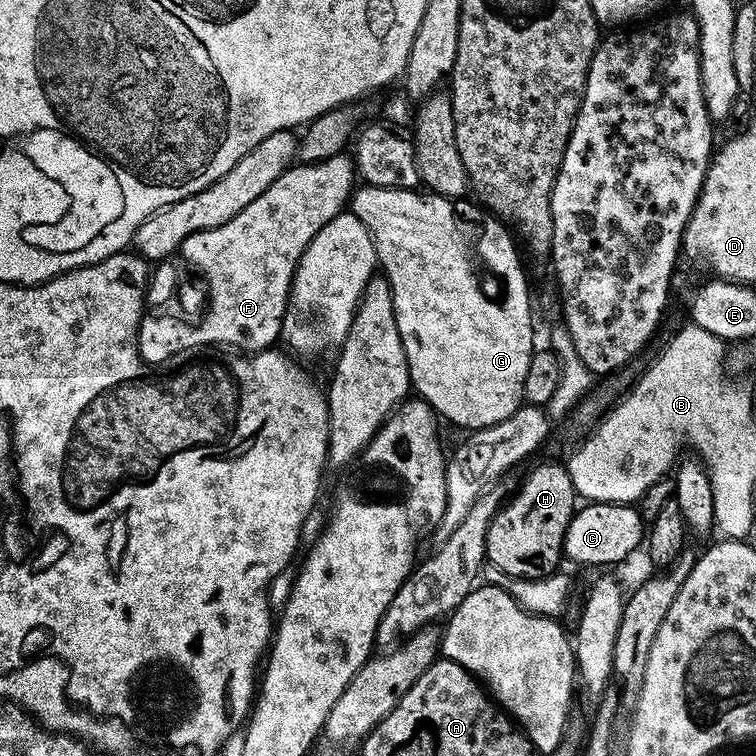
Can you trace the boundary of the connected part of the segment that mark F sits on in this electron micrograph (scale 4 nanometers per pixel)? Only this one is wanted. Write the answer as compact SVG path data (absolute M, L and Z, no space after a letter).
M341 154L335 156L334 158L326 158L322 162L318 162L317 164L302 164L299 162L293 163L292 167L287 168L284 173L278 178L274 178L274 182L270 182L270 186L266 186L266 190L259 198L254 198L254 202L250 202L250 206L246 206L246 210L241 210L240 213L234 214L234 218L230 218L230 222L222 222L222 226L214 226L214 230L198 230L194 234L190 234L190 238L186 238L182 242L182 246L180 247L180 251L178 253L179 259L182 258L185 260L186 263L189 264L190 267L193 268L194 271L197 272L198 275L201 276L204 281L202 281L203 287L206 289L206 311L199 317L200 324L192 325L187 324L187 319L181 318L182 320L163 320L160 316L151 316L151 314L145 315L143 319L140 321L140 329L138 330L138 334L136 335L136 345L138 346L138 350L140 351L140 356L144 359L145 364L151 366L154 364L165 364L167 360L172 359L177 353L181 352L190 352L193 350L204 350L207 349L209 346L216 346L212 344L229 344L232 347L232 350L239 350L241 353L248 352L247 354L259 354L265 350L271 349L273 347L272 343L277 343L280 340L280 331L282 330L282 326L284 325L284 314L288 310L288 305L290 303L290 289L292 286L292 279L294 278L294 274L296 273L296 266L299 264L300 259L302 258L302 254L306 250L306 246L308 243L314 238L314 234L318 234L318 230L322 230L322 226L326 226L326 222L330 222L335 218L335 216L339 216L341 212L345 211L349 207L350 201L352 199L352 194L354 189L357 187L358 184L358 173L356 170L356 165L354 163L353 157L348 154Z

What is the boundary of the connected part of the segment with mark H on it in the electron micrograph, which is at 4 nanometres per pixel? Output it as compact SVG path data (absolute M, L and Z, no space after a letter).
M536 464L524 476L520 489L494 514L486 530L487 563L498 566L514 578L542 578L561 567L564 535L578 507L576 487L567 467L560 464Z

